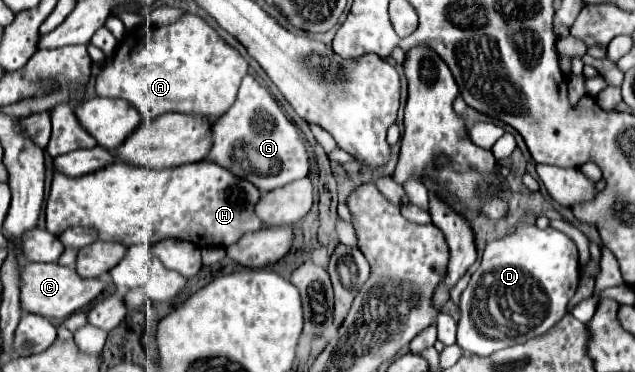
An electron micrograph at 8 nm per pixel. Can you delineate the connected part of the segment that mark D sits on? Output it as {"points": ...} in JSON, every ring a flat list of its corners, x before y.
{"points":[[524,221,514,233,486,245,482,263,472,275,468,287,460,295,458,345,474,355,492,355,504,347,526,343,550,331,568,311,568,301,574,297,580,279,576,245,560,231,546,227,538,229,532,221]]}

